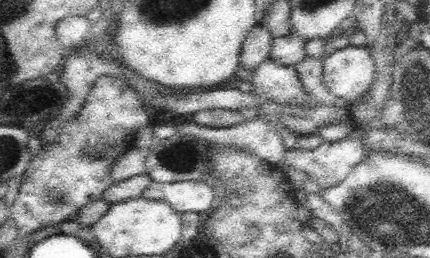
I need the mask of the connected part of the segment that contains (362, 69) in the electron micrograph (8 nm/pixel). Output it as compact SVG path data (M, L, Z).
M349 45L324 57L323 85L329 89L332 96L344 98L349 105L366 95L374 82L374 77L374 61L367 47Z

